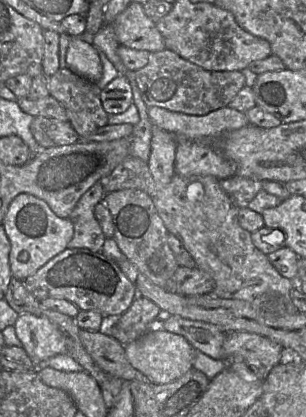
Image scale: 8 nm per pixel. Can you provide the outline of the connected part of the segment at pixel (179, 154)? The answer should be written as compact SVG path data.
M231 106L219 108L202 116L169 111L160 107L148 107L147 111L152 124L170 132L176 139L175 174L211 175L220 181L236 175L236 165L223 155L220 143L227 133L249 125L245 112Z

